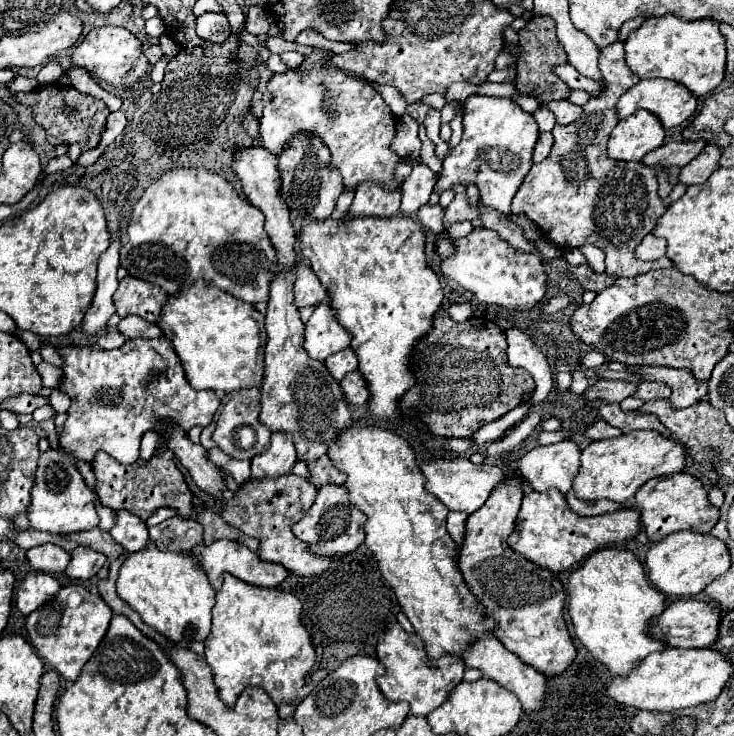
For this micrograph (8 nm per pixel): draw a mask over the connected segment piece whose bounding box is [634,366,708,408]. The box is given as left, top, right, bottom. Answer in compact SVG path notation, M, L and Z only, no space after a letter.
M644 366L644 368L636 368L634 372L642 374L644 380L656 380L656 382L664 382L672 386L670 400L676 408L692 406L708 394L708 382L698 380L690 370L676 370L666 366L658 366L658 368Z

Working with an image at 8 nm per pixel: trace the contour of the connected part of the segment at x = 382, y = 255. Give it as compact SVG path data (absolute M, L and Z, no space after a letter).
M396 216L396 218L354 218L354 220L348 220L344 224L338 222L338 218L328 218L324 222L310 222L306 226L302 226L302 236L300 236L300 248L302 248L302 254L310 260L310 268L314 270L314 274L318 276L318 280L322 282L322 286L328 290L328 296L330 296L330 306L332 310L336 312L336 320L340 326L344 326L350 334L352 334L352 348L356 350L358 354L358 360L360 360L360 366L358 366L358 372L364 376L366 384L368 384L368 392L370 392L370 400L368 400L368 416L372 418L384 418L384 420L402 420L404 418L404 412L402 412L402 406L400 406L400 398L416 384L416 376L412 372L412 356L414 356L414 348L416 344L432 330L432 318L434 314L440 310L442 306L442 286L440 286L440 280L436 276L436 272L428 266L426 262L426 252L424 252L424 230L418 222L414 222L412 218L404 218L404 216Z

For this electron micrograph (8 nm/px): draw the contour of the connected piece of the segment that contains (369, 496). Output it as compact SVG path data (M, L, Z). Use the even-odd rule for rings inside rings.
M366 424L352 426L340 436L328 450L328 456L348 474L346 488L350 502L368 516L364 542L374 552L380 572L394 588L406 618L424 640L430 660L446 654L462 658L464 654L466 666L482 670L484 678L514 692L528 716L540 712L548 698L546 676L524 664L498 638L490 638L496 632L496 622L486 616L484 606L462 580L458 570L460 548L446 530L448 508L424 488L424 474L408 442L394 432Z

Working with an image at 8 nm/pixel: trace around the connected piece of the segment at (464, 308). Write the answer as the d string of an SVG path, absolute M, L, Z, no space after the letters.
M452 304L448 314L454 322L464 322L472 316L472 308L470 308L470 304Z

